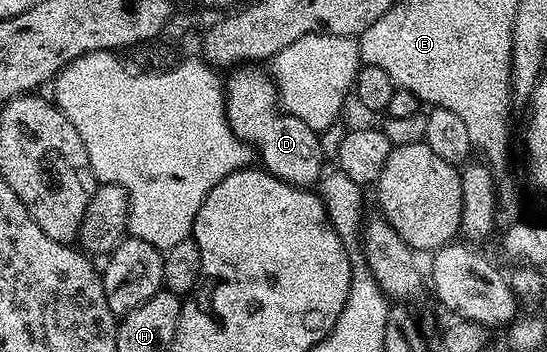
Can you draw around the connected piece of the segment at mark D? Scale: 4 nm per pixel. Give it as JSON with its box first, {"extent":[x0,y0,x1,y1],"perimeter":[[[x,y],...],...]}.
{"extent":[225,65,324,188],"perimeter":[[[239,65],[225,79],[225,98],[227,101],[227,123],[231,132],[250,145],[257,152],[262,166],[268,175],[275,175],[294,187],[314,188],[324,174],[323,147],[319,144],[320,136],[305,121],[284,112],[280,102],[277,84],[270,74],[259,65]]]}

